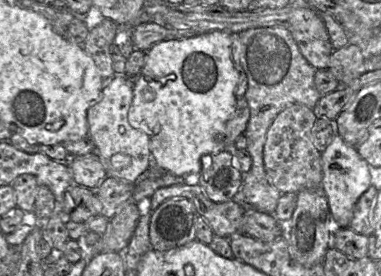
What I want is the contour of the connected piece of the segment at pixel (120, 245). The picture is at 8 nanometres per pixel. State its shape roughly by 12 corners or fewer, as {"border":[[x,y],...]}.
{"border":[[134,200],[121,204],[102,235],[103,252],[128,246],[141,217]]}

